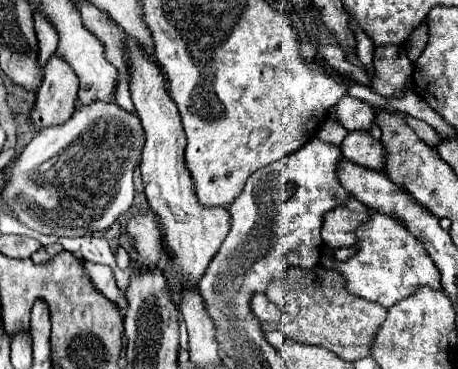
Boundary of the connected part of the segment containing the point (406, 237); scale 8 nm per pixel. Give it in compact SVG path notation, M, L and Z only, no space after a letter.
M371 211L371 221L359 227L359 243L357 253L347 261L321 259L323 267L337 269L345 281L347 289L353 295L359 295L367 301L379 301L383 307L391 307L397 301L413 295L421 285L441 287L441 275L431 257L425 253L421 241L413 237L399 221Z

